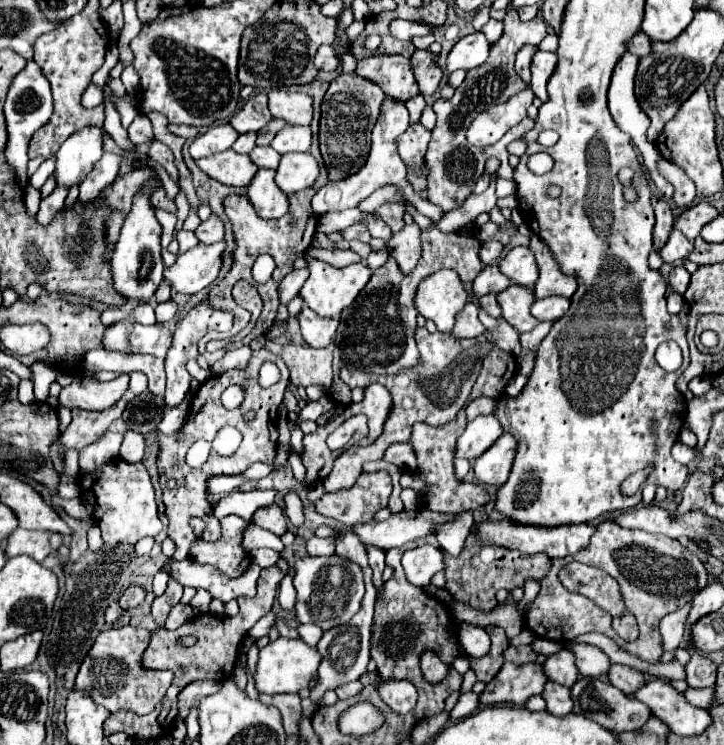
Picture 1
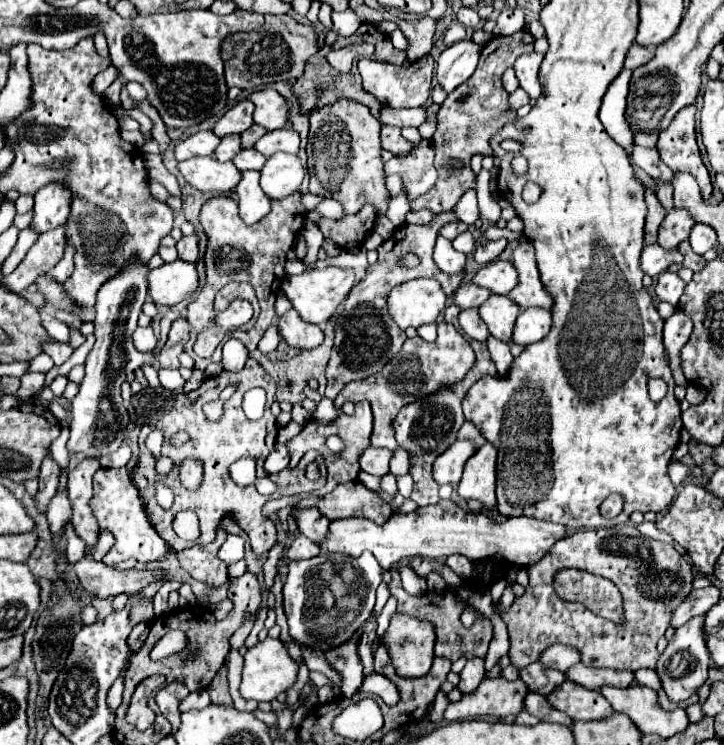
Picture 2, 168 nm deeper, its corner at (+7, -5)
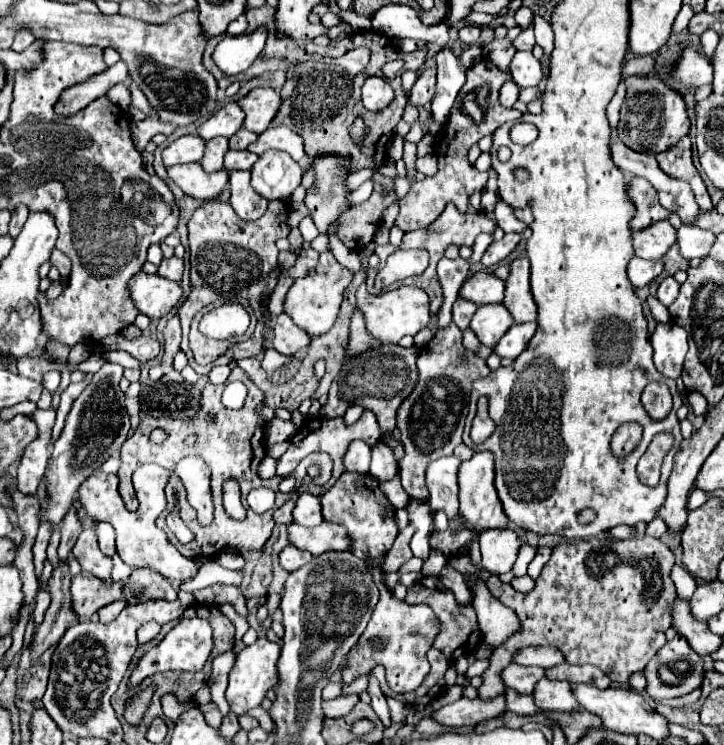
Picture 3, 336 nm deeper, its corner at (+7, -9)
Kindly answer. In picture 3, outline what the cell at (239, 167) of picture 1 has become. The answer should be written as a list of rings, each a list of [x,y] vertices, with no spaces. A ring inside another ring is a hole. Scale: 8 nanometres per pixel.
[[[179,164],[167,168],[169,178],[187,194],[197,200],[215,200],[229,182],[227,170],[219,170],[215,174],[207,174],[201,164]]]

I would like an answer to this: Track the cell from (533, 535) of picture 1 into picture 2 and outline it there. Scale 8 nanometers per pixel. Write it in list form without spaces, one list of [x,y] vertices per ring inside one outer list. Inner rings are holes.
[[[439,500],[433,506],[421,506],[409,514],[393,514],[387,526],[375,526],[367,518],[345,518],[333,520],[325,540],[319,544],[323,552],[343,552],[359,558],[361,552],[369,550],[383,568],[391,568],[401,558],[427,556],[433,560],[447,558],[451,554],[467,556],[469,560],[485,560],[493,556],[503,556],[509,564],[535,564],[547,550],[565,536],[565,526],[535,520],[535,518],[509,518],[507,522],[491,522],[483,514],[475,514],[459,508],[451,500]]]

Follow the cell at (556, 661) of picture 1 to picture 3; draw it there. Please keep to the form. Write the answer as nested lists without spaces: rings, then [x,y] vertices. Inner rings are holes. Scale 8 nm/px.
[[[509,664],[503,670],[503,682],[507,688],[517,690],[519,694],[533,694],[535,682],[545,678],[545,670],[539,666],[519,666],[519,664]]]

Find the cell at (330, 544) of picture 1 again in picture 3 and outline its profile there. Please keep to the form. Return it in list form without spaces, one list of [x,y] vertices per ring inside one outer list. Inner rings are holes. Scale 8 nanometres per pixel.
[[[291,544],[279,554],[279,562],[281,562],[281,566],[283,566],[287,572],[297,570],[297,568],[301,568],[303,564],[307,564],[307,562],[311,562],[311,560],[313,560],[311,554],[307,554],[305,550],[299,550],[297,546],[291,546]]]

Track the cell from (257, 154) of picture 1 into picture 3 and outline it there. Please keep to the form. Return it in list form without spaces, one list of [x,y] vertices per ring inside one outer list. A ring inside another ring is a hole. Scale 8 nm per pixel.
[[[229,150],[225,154],[225,170],[233,172],[233,170],[251,170],[251,166],[255,164],[255,154],[251,154],[249,150]]]

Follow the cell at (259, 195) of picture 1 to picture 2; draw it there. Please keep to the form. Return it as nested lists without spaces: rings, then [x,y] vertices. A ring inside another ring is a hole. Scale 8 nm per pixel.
[[[241,172],[241,182],[235,188],[239,216],[245,224],[255,224],[271,210],[271,200],[259,186],[259,172]]]

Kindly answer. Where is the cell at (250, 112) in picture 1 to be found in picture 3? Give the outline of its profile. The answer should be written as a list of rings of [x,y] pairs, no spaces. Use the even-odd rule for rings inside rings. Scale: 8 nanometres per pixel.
[[[229,102],[225,108],[215,112],[207,122],[203,122],[199,126],[197,134],[203,140],[211,140],[211,138],[217,138],[217,136],[231,138],[243,126],[243,120],[245,120],[245,114],[239,108],[239,104]]]

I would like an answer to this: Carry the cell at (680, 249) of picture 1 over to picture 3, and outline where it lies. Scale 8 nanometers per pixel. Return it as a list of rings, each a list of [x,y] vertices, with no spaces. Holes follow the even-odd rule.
[[[633,258],[629,262],[629,280],[635,288],[647,286],[651,280],[655,280],[663,272],[663,262],[661,260],[643,260],[643,258]]]

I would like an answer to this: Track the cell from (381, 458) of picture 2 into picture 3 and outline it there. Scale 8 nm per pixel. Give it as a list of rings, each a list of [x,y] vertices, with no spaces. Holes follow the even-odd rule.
[[[351,442],[347,454],[345,454],[345,468],[347,472],[359,472],[367,474],[371,462],[371,446],[365,442]]]

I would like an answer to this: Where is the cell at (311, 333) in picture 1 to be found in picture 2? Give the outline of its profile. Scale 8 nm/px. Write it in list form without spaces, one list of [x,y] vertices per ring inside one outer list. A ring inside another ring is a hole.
[[[289,310],[283,316],[279,316],[277,328],[279,328],[279,336],[291,348],[297,348],[297,350],[311,350],[319,346],[319,342],[323,342],[321,328],[303,322],[299,314],[295,314],[295,310]]]

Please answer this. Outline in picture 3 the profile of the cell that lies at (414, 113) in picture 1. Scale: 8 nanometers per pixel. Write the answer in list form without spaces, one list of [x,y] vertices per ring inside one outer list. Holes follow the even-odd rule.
[[[423,156],[417,160],[417,172],[423,172],[425,176],[433,176],[437,172],[437,164],[433,156]]]

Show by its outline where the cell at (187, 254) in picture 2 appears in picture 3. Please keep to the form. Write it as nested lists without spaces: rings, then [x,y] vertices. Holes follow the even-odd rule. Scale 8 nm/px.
[[[173,256],[173,258],[167,258],[167,260],[161,262],[161,266],[159,266],[159,274],[165,276],[165,278],[169,278],[169,280],[181,280],[181,276],[183,276],[183,268],[185,268],[183,258]]]

